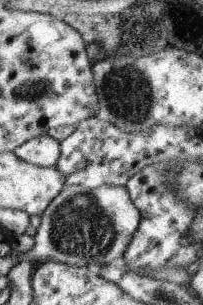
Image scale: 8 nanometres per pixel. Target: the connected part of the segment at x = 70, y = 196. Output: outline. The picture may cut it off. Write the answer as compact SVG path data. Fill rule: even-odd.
M66 186L48 204L40 215L41 221L33 236L34 246L24 259L34 259L34 263L45 260L62 262L73 266L106 265L119 263L124 248L128 245L139 222L139 211L130 199L124 186L98 186L88 189L84 186Z

